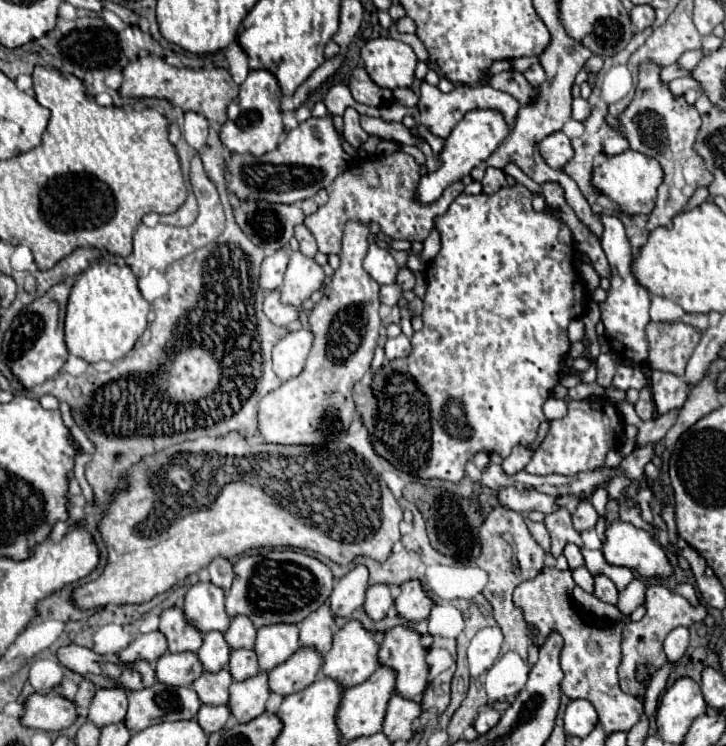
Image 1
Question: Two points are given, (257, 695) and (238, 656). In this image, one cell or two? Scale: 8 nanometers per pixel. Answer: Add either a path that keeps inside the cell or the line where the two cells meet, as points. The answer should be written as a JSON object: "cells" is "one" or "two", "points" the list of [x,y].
{"cells":"two","points":[[233,681],[240,682],[246,679],[250,679],[251,676],[258,675],[259,672]]}

